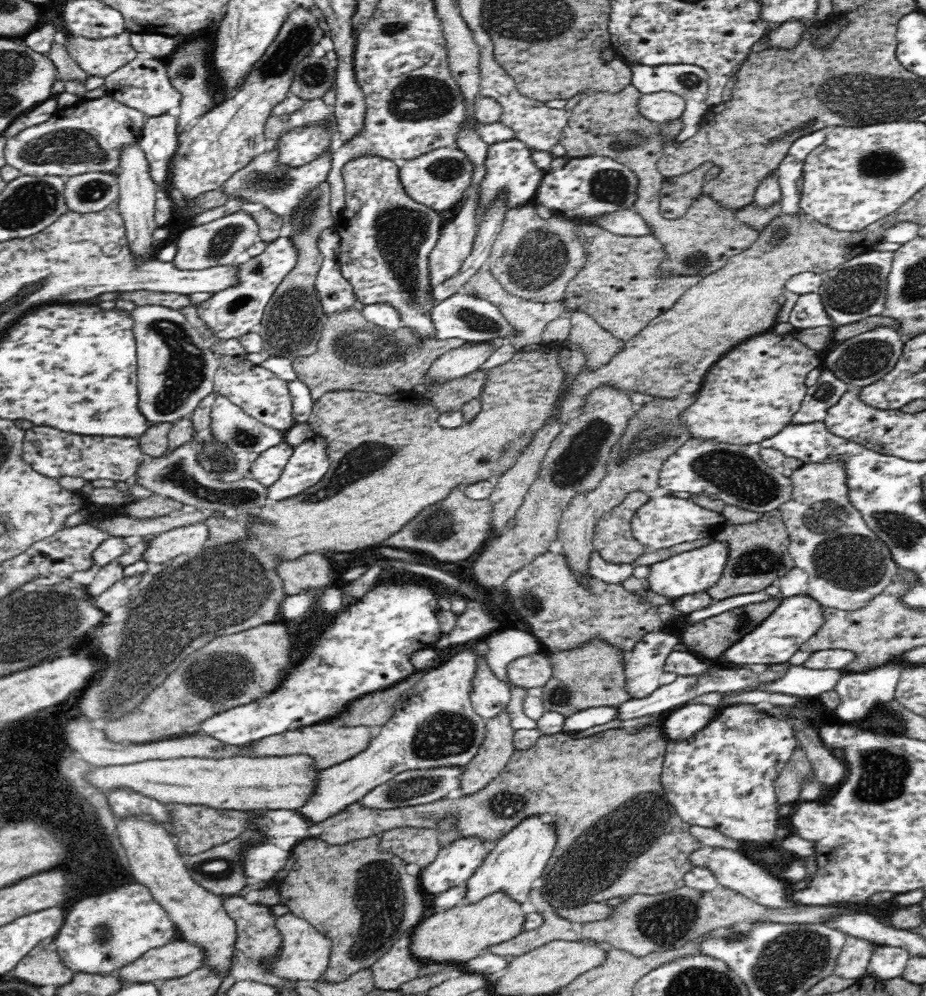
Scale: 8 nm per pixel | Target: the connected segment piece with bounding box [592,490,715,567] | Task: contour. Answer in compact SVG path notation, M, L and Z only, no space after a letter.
M640 490L631 492L625 496L624 500L617 507L605 512L605 514L598 519L596 526L594 526L594 540L592 540L592 542L597 553L606 562L610 564L620 564L620 562L632 563L635 567L650 566L650 564L657 564L658 562L662 562L662 560L668 560L668 558L672 558L672 556L682 554L682 552L696 550L696 548L702 548L715 541L713 539L714 535L712 535L711 537L708 536L708 538L700 538L700 540L694 540L694 542L685 542L660 550L652 549L638 542L636 537L632 535L632 518L634 518L636 510L638 510L644 502L648 502L648 500L650 500L650 497L646 492Z

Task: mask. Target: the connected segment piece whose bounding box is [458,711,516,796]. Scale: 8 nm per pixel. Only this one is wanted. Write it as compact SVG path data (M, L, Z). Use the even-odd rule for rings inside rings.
M502 711L495 717L485 719L486 736L476 756L464 766L460 776L460 786L470 796L481 791L496 778L510 760L515 748L512 737L516 732L510 725L510 714Z

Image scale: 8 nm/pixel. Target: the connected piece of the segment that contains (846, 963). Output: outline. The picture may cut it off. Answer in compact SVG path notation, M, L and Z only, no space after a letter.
M847 936L846 943L836 958L834 974L842 978L862 978L867 974L874 946L876 945L868 940Z

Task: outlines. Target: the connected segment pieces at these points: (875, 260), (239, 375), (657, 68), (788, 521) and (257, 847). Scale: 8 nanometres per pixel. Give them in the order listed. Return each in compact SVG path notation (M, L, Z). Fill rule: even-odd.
M872 249L822 274L822 286L818 294L834 326L842 327L870 316L882 315L892 260L894 255L891 251Z
M219 356L219 367L215 372L213 390L232 403L240 406L246 414L256 417L262 424L279 431L287 431L294 425L292 398L288 383L276 377L274 372L262 368L241 356Z
M622 60L632 71L631 85L635 86L642 94L654 94L656 92L672 92L685 100L685 112L682 122L682 130L676 135L675 146L678 148L684 140L694 136L698 129L705 123L705 117L709 106L706 104L707 92L709 89L709 76L705 69L694 64L659 64L648 66L634 61Z
M845 460L804 463L802 468L793 470L789 476L792 481L792 496L779 509L789 534L788 552L794 559L795 566L809 576L804 596L814 598L823 607L852 612L864 608L870 600L879 596L894 581L900 570L886 543L866 524L862 513L848 499L846 468Z
M270 842L246 845L246 848L242 848L245 876L259 881L277 881L289 868L290 854L291 851Z

